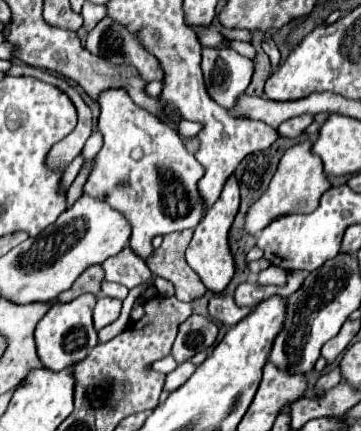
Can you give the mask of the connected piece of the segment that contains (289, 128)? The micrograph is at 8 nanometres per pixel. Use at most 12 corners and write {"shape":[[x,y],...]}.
{"shape":[[299,115],[277,127],[279,137],[299,137],[313,115]]}

